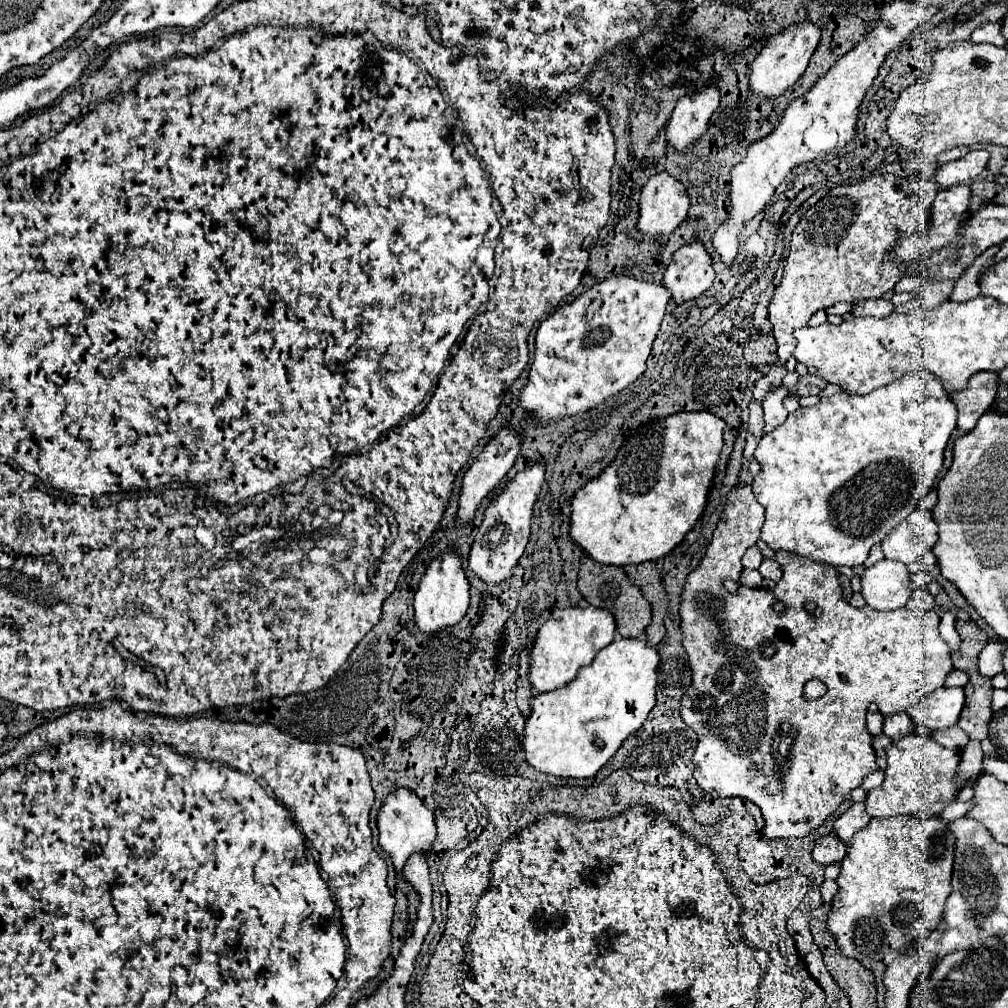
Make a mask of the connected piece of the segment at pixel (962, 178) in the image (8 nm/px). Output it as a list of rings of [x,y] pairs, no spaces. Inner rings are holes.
[[[985,149],[969,151],[961,159],[955,159],[955,161],[949,161],[949,163],[937,167],[935,181],[941,187],[953,187],[953,185],[961,185],[961,183],[969,185],[975,177],[981,175],[981,171],[987,165],[987,159],[989,159],[989,151],[985,151]]]

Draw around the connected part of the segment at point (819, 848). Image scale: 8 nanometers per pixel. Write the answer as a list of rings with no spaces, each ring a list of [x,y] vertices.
[[[829,833],[815,841],[813,859],[819,865],[831,865],[831,863],[839,863],[845,857],[845,851],[847,851],[847,845],[843,845],[843,841],[839,841],[839,837]]]

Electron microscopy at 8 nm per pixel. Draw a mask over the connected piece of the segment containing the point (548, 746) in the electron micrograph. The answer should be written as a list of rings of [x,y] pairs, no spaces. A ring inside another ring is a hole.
[[[615,637],[611,645],[607,645],[591,665],[583,667],[579,675],[551,693],[541,693],[531,701],[531,715],[525,721],[523,729],[523,751],[527,763],[541,773],[555,775],[555,777],[571,777],[571,779],[587,779],[595,777],[597,771],[615,755],[621,743],[635,733],[643,721],[647,719],[649,711],[655,705],[655,683],[657,683],[657,665],[659,653],[655,647],[649,647],[641,639],[623,639]],[[593,737],[599,737],[605,747],[595,749]]]

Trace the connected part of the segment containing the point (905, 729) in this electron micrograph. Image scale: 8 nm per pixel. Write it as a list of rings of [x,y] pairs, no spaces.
[[[905,711],[883,717],[883,733],[885,733],[887,737],[891,737],[893,741],[899,741],[901,737],[909,735],[913,729],[915,729],[915,727],[913,727],[913,723],[911,723],[911,719],[907,717]]]

